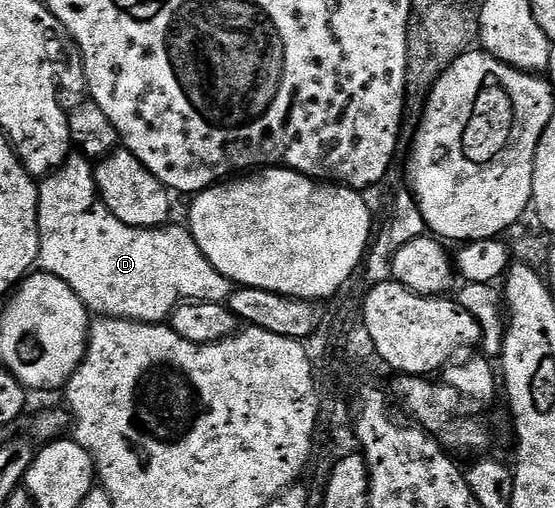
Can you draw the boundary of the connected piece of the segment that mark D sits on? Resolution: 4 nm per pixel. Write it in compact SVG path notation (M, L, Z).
M75 152L72 153L66 160L64 160L62 166L59 169L54 170L52 174L46 175L38 183L39 188L39 260L37 263L38 269L42 271L44 274L52 274L53 276L57 276L57 280L65 280L65 284L69 284L69 288L73 288L73 292L77 295L78 298L81 299L84 306L87 307L88 311L92 315L102 316L104 318L124 318L125 320L129 320L130 322L154 322L156 324L163 324L168 321L171 317L171 313L174 312L175 307L186 303L188 300L191 302L221 302L226 303L227 297L231 295L233 284L226 278L224 274L221 272L217 272L217 268L213 268L213 264L209 264L209 260L205 256L205 252L201 252L201 248L197 244L197 240L191 235L190 229L186 225L183 226L175 226L176 224L168 224L165 226L157 226L153 230L142 230L141 228L137 228L136 226L130 226L129 224L121 224L121 220L117 220L117 216L113 216L113 212L109 212L109 208L106 204L104 204L99 198L99 189L97 188L97 184L95 183L95 172L92 166L92 163L88 161L88 159L84 158L82 154Z

